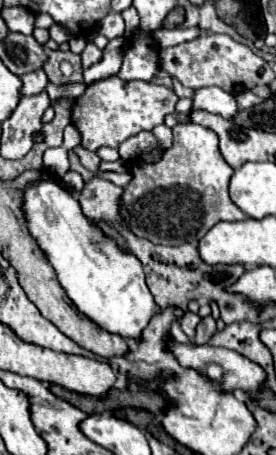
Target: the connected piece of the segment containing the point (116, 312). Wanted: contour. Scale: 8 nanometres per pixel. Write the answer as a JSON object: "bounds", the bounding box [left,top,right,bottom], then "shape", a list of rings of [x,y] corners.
{"bounds":[24,182,160,340],"shape":[[[40,182],[24,192],[24,216],[30,234],[46,252],[62,288],[76,308],[104,330],[138,340],[152,314],[160,312],[160,308],[154,304],[136,256],[104,238],[100,228],[82,214],[76,196],[56,182]]]}

